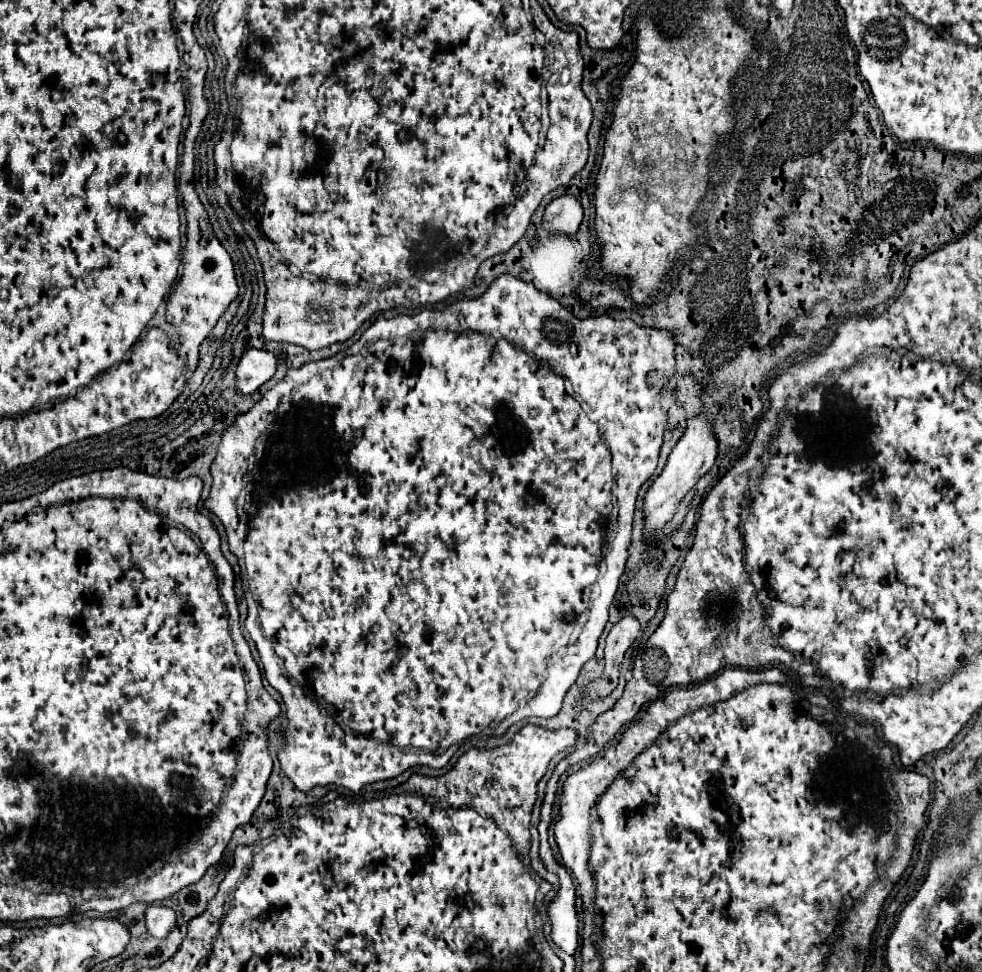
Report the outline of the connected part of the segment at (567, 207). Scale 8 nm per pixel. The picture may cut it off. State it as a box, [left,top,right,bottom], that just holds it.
[541,195,583,235]

